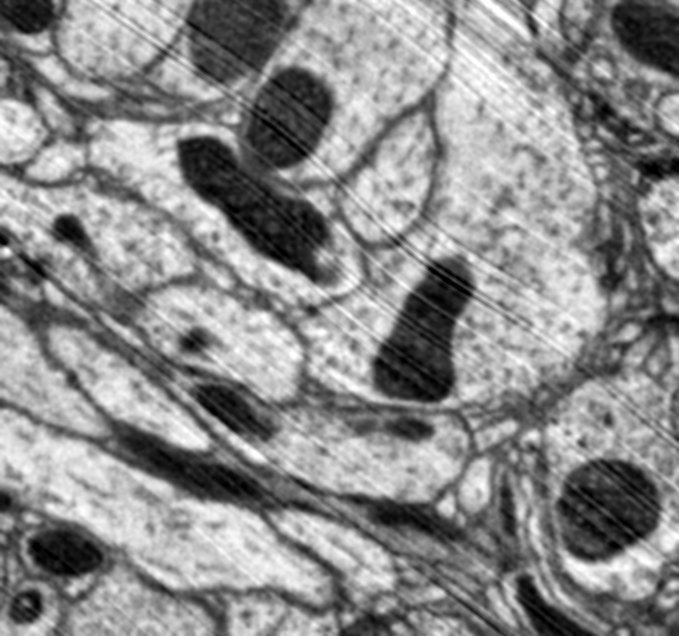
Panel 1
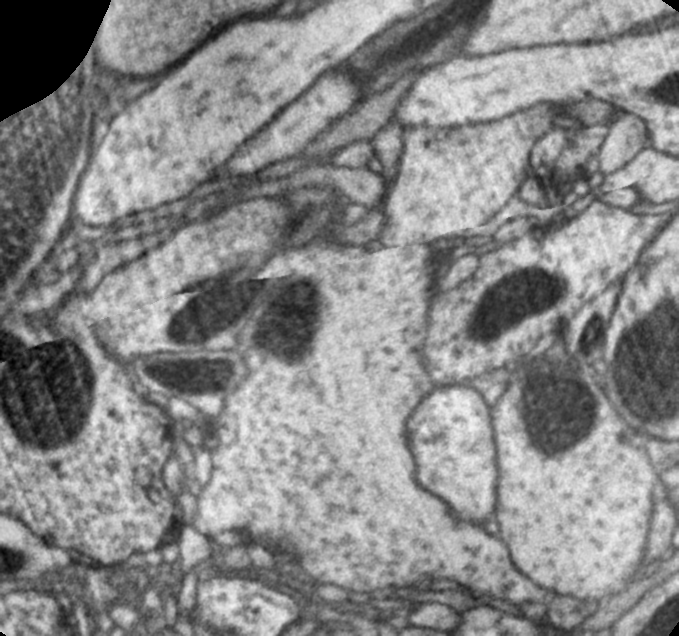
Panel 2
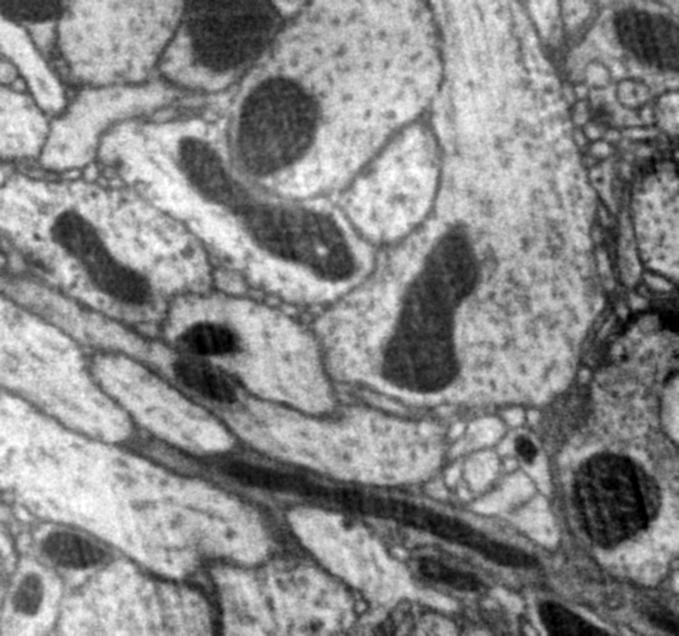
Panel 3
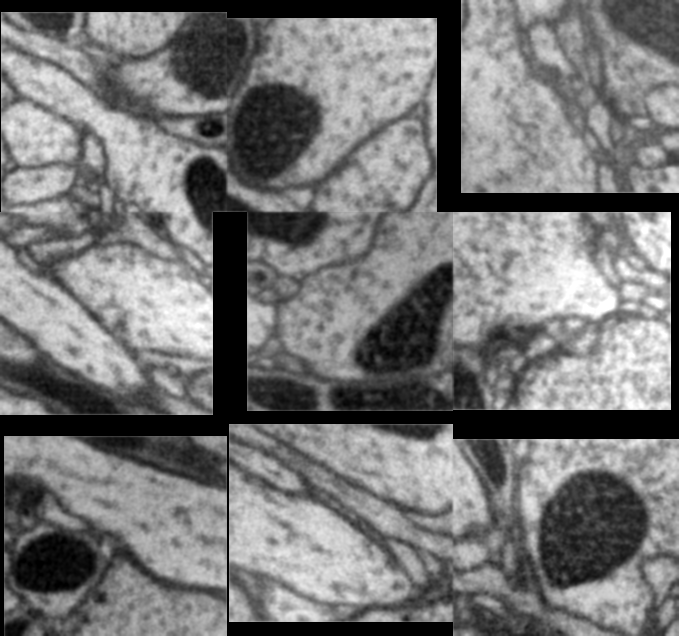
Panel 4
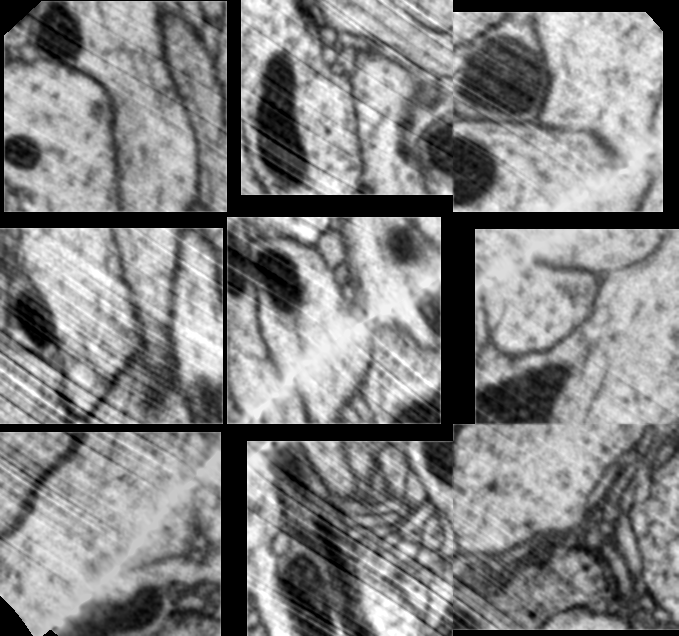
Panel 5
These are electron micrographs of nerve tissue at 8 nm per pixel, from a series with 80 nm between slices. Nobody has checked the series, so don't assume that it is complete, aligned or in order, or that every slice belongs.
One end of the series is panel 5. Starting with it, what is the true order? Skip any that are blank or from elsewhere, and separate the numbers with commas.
5, 3, 1, 4, 2

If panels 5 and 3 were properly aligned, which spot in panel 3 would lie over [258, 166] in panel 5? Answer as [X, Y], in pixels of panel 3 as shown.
[127, 316]

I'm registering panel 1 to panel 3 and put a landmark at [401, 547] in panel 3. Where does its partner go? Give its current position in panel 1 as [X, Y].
[395, 552]

